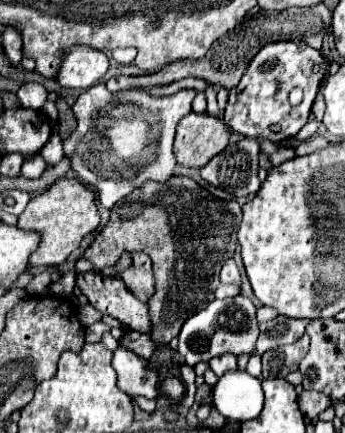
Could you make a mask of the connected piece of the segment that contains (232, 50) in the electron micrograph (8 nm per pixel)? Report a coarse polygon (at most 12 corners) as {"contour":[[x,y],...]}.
{"contour":[[231,30],[201,60],[155,74],[123,76],[121,88],[161,86],[193,76],[233,88],[261,46],[305,42],[321,52],[325,34]]}

